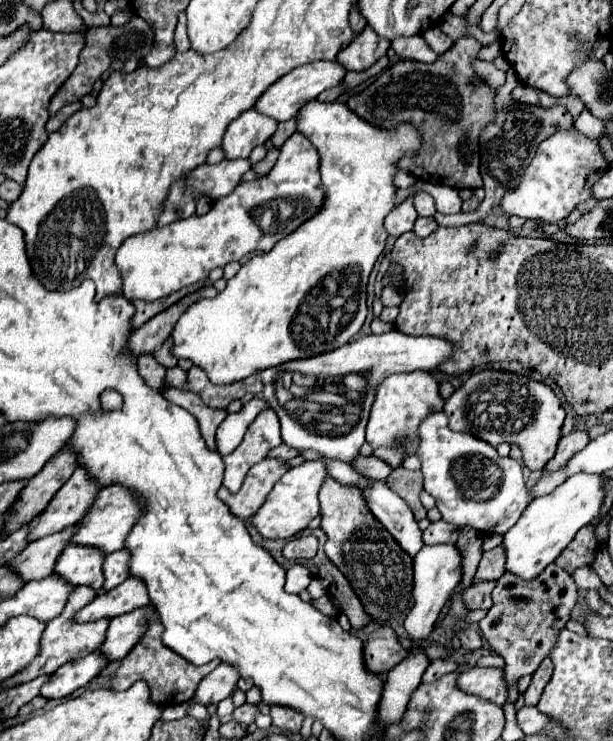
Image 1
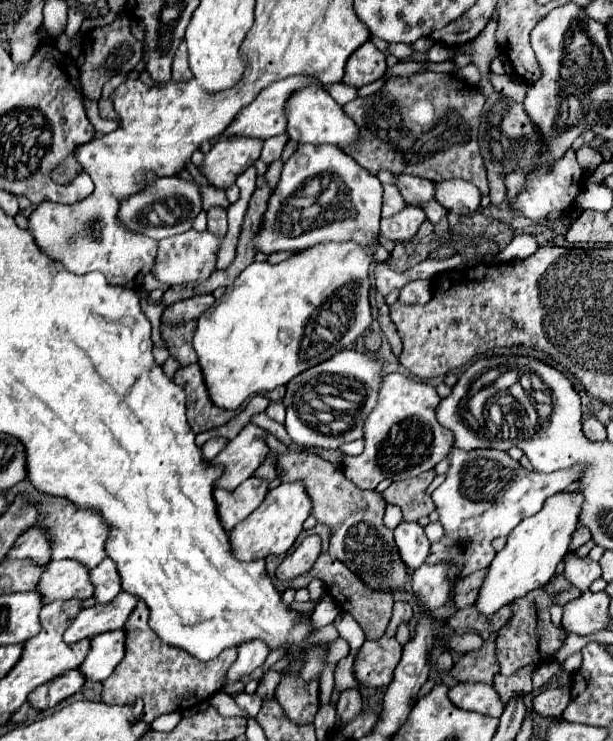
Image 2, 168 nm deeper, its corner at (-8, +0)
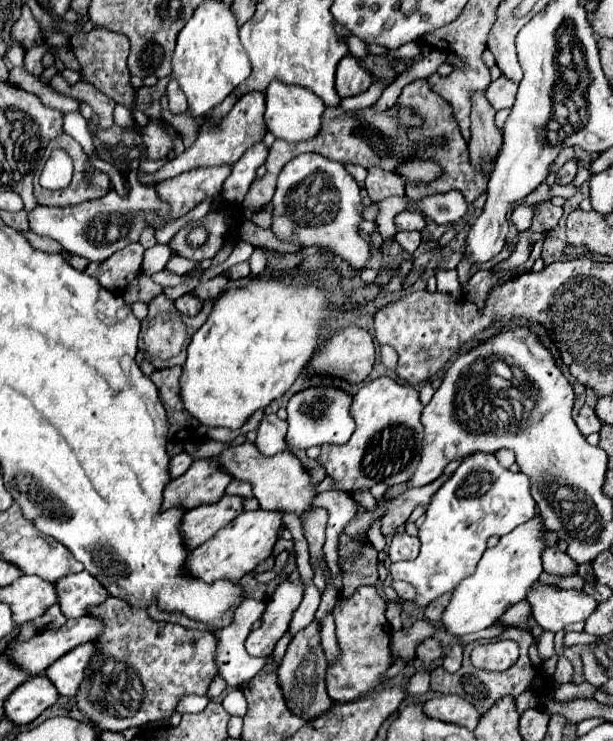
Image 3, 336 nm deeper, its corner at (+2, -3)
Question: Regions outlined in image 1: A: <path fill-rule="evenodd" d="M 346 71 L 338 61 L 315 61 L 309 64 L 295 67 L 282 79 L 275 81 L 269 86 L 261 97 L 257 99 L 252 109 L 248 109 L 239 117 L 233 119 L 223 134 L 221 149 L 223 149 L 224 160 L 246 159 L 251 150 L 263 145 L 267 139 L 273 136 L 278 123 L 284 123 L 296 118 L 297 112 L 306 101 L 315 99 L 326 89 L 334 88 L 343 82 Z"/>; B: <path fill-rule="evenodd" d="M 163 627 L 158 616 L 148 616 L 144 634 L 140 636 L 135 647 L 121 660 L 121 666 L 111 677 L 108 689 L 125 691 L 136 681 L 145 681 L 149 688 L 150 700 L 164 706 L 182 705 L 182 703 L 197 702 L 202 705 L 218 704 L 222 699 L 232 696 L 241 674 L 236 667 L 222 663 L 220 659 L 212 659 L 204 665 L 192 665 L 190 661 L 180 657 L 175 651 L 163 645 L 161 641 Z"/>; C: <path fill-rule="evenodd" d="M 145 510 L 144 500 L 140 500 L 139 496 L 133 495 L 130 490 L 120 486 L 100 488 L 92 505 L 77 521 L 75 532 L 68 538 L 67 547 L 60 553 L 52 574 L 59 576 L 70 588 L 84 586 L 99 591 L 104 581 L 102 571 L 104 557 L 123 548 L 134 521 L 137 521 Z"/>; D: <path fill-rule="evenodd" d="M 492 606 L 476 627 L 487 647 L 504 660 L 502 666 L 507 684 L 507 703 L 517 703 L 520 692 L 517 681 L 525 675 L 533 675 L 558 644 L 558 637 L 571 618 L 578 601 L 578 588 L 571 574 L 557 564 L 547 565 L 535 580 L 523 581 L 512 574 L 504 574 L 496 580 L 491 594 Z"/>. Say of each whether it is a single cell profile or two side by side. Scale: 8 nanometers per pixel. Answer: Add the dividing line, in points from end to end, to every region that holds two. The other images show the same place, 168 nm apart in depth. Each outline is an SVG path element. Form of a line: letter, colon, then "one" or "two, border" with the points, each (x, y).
A: two, border (253, 108), (273, 119), (277, 124)
B: two, border (221, 663), (215, 666), (198, 683), (192, 696), (192, 701)
C: two, border (68, 544), (83, 544), (86, 547), (94, 547), (105, 556)
D: one

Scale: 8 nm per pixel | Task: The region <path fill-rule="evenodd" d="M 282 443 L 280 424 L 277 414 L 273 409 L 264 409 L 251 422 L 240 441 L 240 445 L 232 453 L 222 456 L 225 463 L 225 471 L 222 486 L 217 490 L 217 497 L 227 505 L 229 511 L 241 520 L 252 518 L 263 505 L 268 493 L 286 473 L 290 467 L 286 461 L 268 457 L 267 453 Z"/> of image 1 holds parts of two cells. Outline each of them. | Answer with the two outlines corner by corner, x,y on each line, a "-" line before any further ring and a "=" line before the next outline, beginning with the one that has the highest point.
271,408
264,409
248,426
240,445
232,453
222,456
225,463
222,486
231,494
239,491
248,471
280,443
282,437
277,414
=
266,456
248,471
239,491
231,494
224,486
220,486
217,497
235,517
247,520
257,513
275,483
289,469
286,461
281,458

